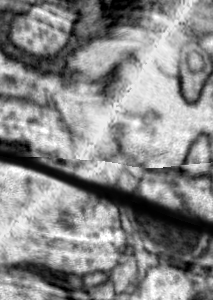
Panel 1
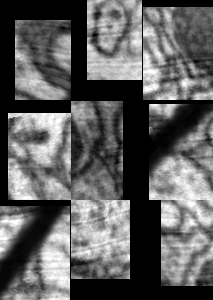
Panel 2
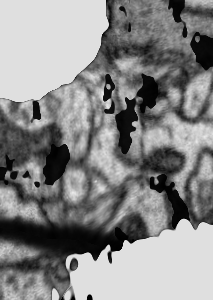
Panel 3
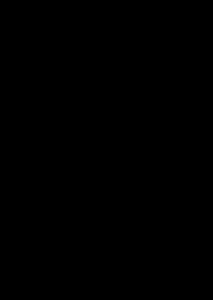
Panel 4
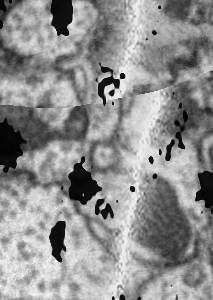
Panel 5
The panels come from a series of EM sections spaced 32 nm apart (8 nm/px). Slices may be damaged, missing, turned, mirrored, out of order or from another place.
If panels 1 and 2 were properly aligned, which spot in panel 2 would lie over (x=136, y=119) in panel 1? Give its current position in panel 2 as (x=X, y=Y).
(x=43, y=297)

